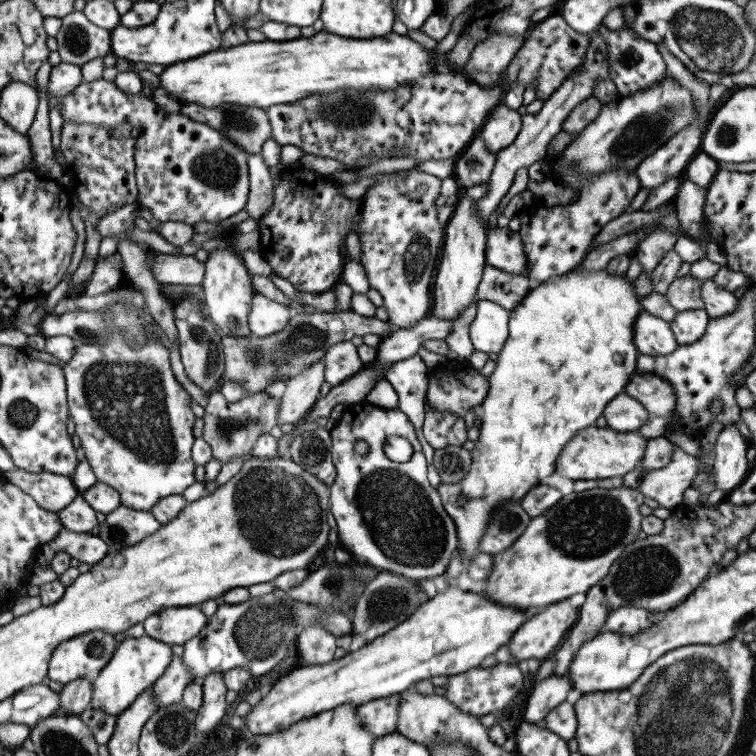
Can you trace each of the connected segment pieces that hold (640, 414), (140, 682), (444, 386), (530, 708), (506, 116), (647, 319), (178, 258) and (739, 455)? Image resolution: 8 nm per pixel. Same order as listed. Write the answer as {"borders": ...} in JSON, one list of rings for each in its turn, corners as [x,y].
{"borders":[[[[621,391],[602,411],[606,426],[617,432],[636,431],[647,419],[647,412],[632,396]]],[[[145,633],[138,639],[127,637],[121,640],[106,666],[91,681],[89,708],[103,710],[113,716],[121,714],[147,686],[151,686],[165,672],[172,657],[170,645],[149,638]]],[[[465,366],[463,372],[455,370],[455,372],[447,373],[446,370],[435,369],[428,374],[428,388],[425,399],[432,407],[432,410],[439,413],[447,412],[457,416],[459,419],[463,419],[465,412],[482,404],[489,386],[487,377],[482,376],[481,372],[474,369],[465,370]]],[[[567,674],[551,675],[534,683],[523,708],[523,721],[542,723],[545,715],[565,699],[569,691],[571,691],[571,680]]],[[[499,102],[489,112],[479,132],[485,151],[495,155],[513,142],[521,128],[521,116],[517,110],[509,110],[505,104]]],[[[642,310],[637,314],[632,329],[633,343],[638,354],[665,356],[678,346],[669,323],[647,311]]],[[[155,252],[150,273],[160,283],[197,284],[203,280],[203,263],[191,255],[171,255]]],[[[735,424],[723,425],[713,445],[714,490],[729,494],[735,487],[742,485],[747,474],[746,450],[749,446]]]]}

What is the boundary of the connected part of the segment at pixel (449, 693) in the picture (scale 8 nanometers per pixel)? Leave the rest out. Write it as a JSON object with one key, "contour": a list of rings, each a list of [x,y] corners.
{"contour":[[[495,663],[493,666],[483,668],[475,667],[465,672],[447,677],[444,684],[447,702],[457,706],[461,712],[467,712],[471,716],[481,717],[484,714],[501,710],[505,704],[511,703],[518,690],[523,685],[523,675],[514,663]]]}

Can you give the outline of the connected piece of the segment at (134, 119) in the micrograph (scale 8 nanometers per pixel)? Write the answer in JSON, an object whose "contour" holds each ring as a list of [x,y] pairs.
{"contour":[[[99,78],[91,82],[81,81],[75,89],[64,94],[62,98],[59,98],[58,103],[59,114],[61,114],[61,118],[64,122],[73,122],[73,124],[93,124],[93,126],[108,128],[117,126],[119,120],[122,119],[123,121],[129,122],[131,127],[135,126],[135,128],[139,128],[139,135],[134,138],[134,178],[138,190],[137,204],[147,208],[152,216],[159,220],[159,222],[183,222],[191,226],[193,226],[195,222],[199,222],[199,220],[205,220],[205,222],[219,222],[219,220],[225,220],[225,218],[237,214],[237,212],[245,206],[249,188],[247,154],[236,145],[233,145],[230,142],[231,140],[227,140],[219,130],[213,130],[213,128],[209,128],[206,124],[193,121],[189,119],[187,115],[183,115],[183,113],[179,111],[167,111],[166,109],[166,112],[162,112],[161,110],[156,110],[152,106],[155,102],[153,102],[151,97],[145,97],[141,93],[125,95],[125,93],[117,88],[113,81],[109,82],[107,79]]]}

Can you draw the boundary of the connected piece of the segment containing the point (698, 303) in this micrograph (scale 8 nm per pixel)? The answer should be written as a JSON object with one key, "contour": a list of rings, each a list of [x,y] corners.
{"contour":[[[685,274],[675,278],[663,295],[675,312],[701,309],[703,301],[699,297],[699,288],[701,288],[701,281]]]}

